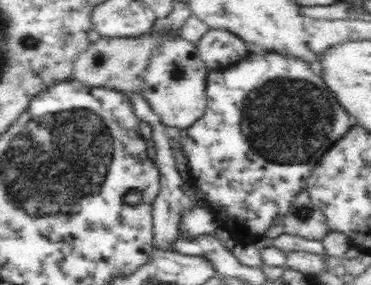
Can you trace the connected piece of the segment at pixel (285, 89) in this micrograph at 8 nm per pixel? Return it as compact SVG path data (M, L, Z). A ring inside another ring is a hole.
M258 46L248 47L248 52L243 58L234 61L226 67L211 68L206 71L206 110L202 118L198 118L192 126L179 129L174 133L177 152L181 156L185 174L189 179L192 198L207 205L217 216L219 231L228 239L232 246L251 247L263 242L276 232L286 211L289 209L290 201L294 195L307 186L307 179L311 168L318 159L330 148L335 139L340 138L347 128L354 123L354 118L346 114L343 107L335 100L330 89L322 82L315 65L311 65L305 59L294 55L286 55L276 50L264 50Z

